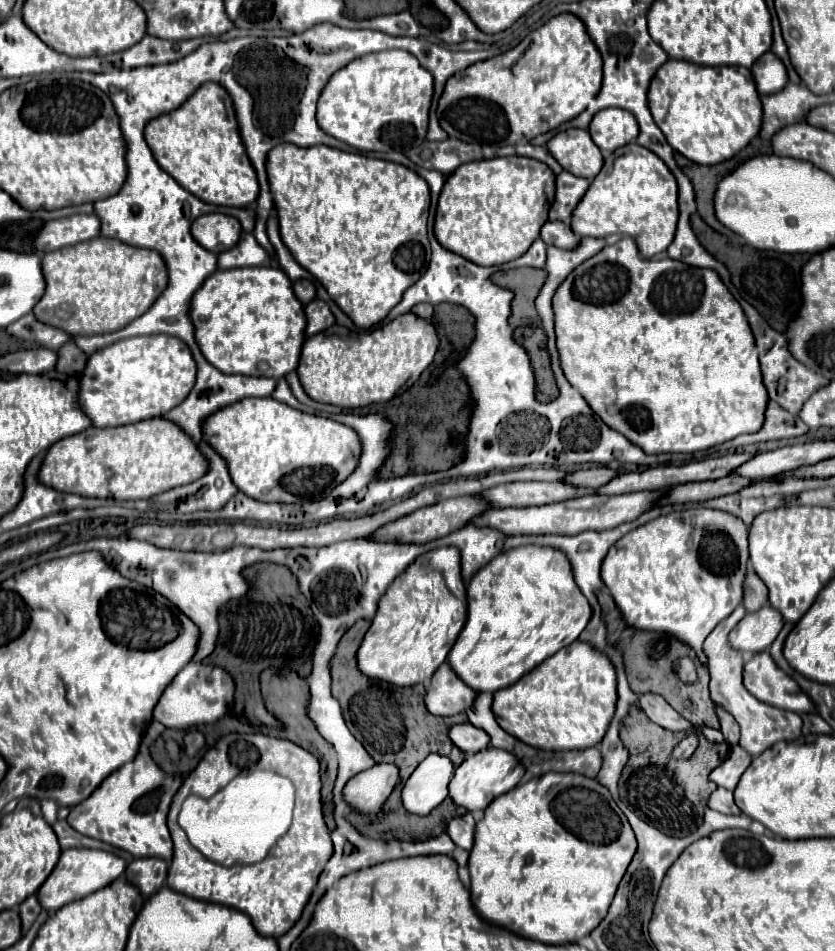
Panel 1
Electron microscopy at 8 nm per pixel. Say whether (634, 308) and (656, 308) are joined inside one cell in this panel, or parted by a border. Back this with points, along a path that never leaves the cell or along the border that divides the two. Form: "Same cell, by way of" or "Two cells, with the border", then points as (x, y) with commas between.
Same cell, by way of (645, 307)

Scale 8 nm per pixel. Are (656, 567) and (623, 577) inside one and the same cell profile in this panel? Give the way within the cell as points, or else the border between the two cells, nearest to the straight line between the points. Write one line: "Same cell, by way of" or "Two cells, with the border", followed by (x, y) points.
Same cell, by way of (657, 583), (651, 582), (646, 576)

